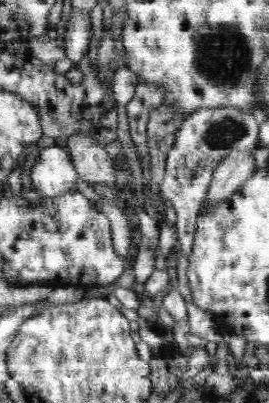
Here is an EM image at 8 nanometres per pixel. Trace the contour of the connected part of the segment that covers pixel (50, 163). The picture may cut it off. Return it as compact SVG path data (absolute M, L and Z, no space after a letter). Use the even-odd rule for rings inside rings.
M56 144L42 150L31 170L33 188L44 197L57 197L74 189L78 177L69 150Z

